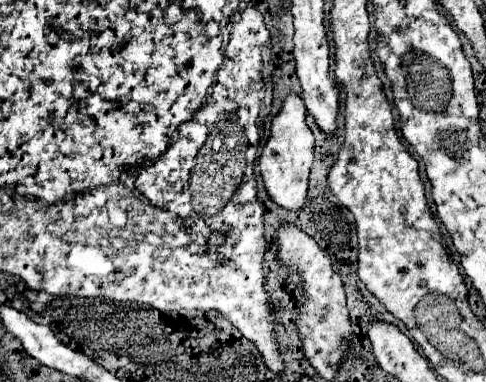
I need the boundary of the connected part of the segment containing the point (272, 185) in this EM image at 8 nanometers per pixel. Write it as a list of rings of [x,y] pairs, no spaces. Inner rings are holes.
[[[289,95],[283,101],[281,113],[273,119],[269,141],[261,147],[261,177],[265,183],[265,191],[279,207],[289,211],[301,211],[307,203],[309,191],[309,171],[315,161],[313,155],[313,133],[305,123],[307,109],[299,95]]]

